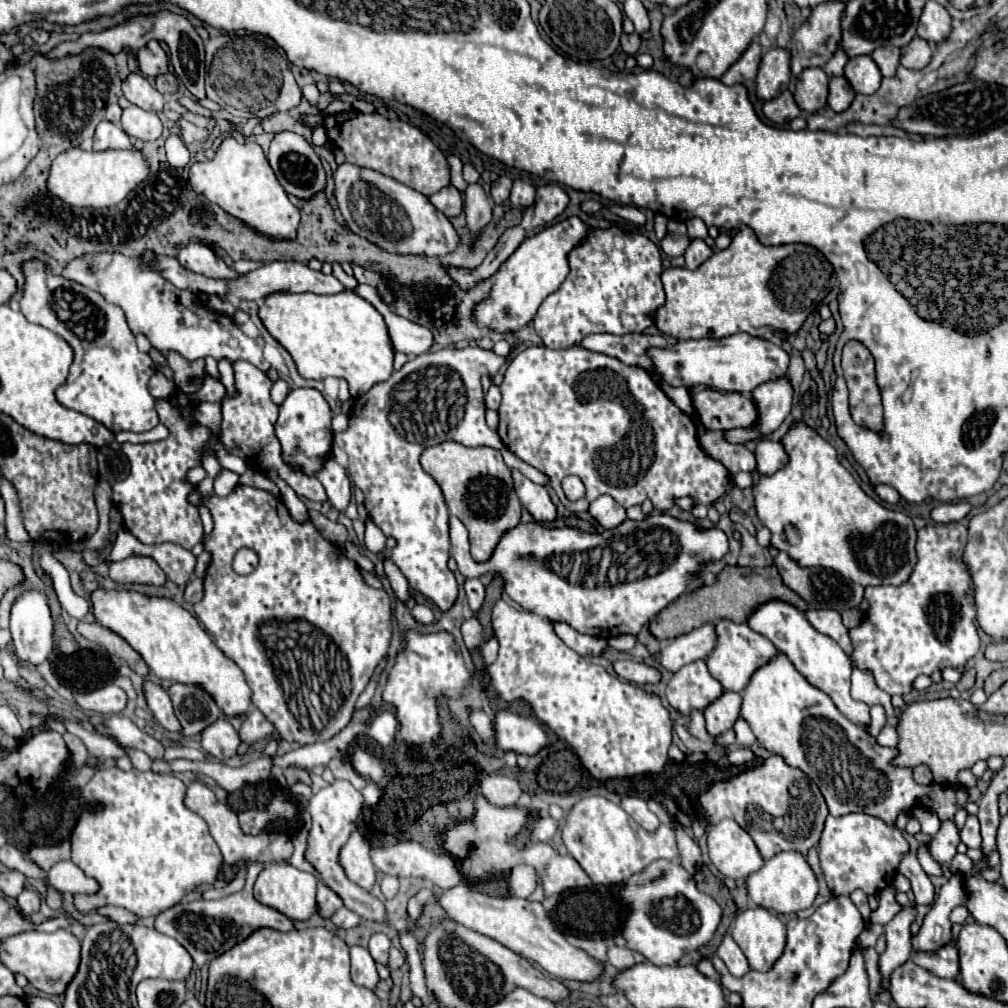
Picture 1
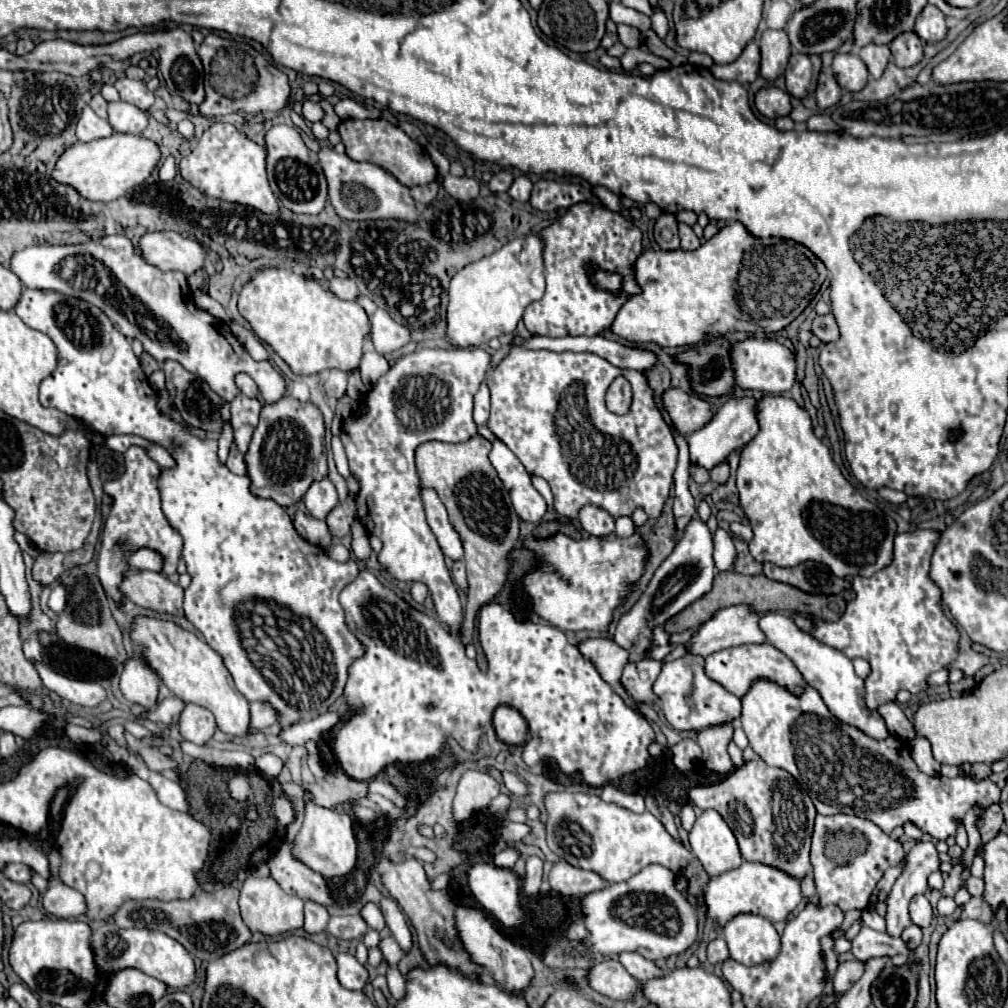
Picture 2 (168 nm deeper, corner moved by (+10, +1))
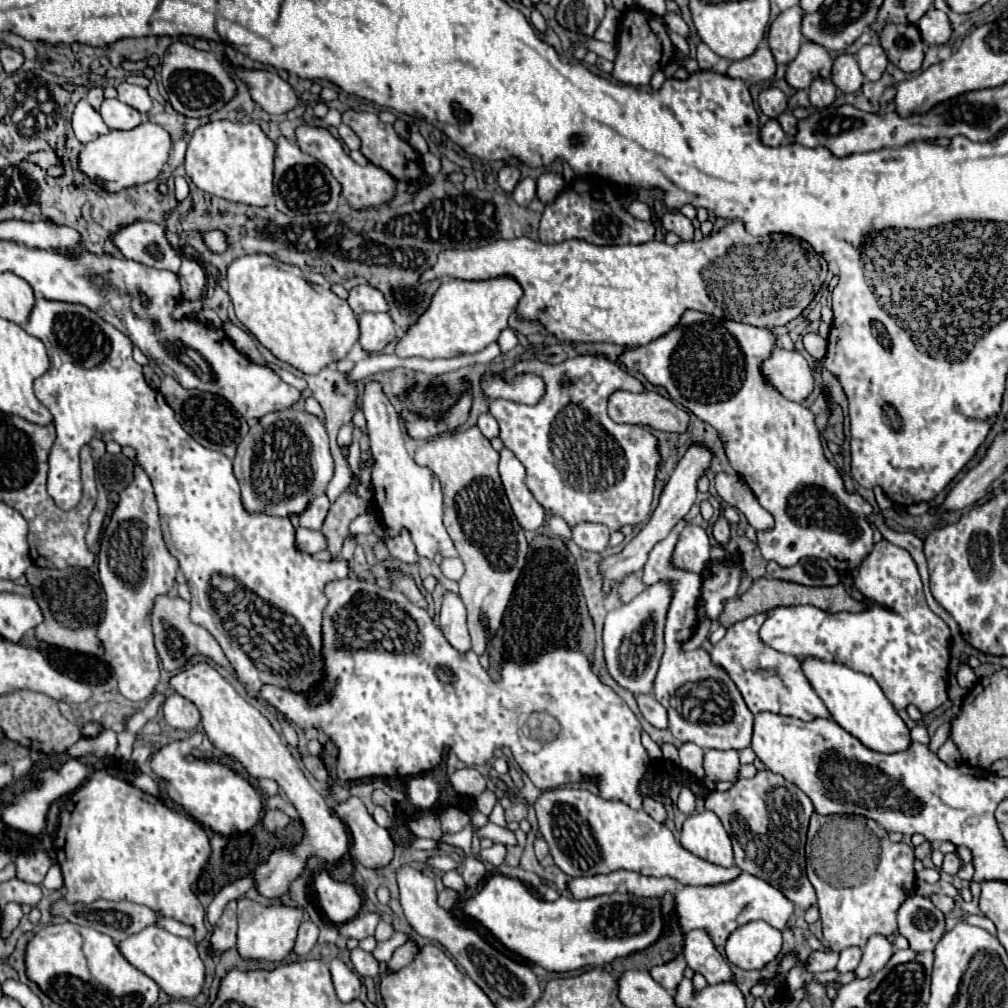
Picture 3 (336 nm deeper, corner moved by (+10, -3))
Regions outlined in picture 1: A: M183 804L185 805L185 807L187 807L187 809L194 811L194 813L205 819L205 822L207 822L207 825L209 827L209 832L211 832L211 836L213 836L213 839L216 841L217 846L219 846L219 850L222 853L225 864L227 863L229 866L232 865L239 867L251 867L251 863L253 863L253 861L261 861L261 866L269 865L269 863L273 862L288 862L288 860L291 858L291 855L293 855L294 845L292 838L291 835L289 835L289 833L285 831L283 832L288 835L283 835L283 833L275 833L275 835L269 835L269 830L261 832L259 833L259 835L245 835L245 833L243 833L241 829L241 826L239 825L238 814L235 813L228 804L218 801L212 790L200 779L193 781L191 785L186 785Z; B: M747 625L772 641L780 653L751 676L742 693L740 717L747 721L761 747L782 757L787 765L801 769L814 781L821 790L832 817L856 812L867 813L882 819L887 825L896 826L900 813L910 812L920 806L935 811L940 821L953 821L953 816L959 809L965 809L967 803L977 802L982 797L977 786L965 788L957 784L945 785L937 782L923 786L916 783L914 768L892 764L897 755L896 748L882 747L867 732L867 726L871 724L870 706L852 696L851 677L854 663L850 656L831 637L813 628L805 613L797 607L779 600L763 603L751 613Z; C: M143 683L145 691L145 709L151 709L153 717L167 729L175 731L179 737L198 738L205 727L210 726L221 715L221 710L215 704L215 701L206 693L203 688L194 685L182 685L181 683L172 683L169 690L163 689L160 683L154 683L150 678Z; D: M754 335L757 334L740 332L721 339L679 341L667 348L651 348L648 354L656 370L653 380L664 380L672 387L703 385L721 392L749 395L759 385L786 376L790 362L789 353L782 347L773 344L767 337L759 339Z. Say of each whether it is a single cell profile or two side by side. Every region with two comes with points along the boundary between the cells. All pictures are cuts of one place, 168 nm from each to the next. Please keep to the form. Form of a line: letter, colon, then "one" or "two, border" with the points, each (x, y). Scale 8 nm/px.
A: one
B: two, border (780, 653), (782, 652), (814, 686), (820, 688), (850, 720), (866, 728)
C: two, border (169, 690), (168, 693), (173, 711), (180, 724), (178, 734)
D: one

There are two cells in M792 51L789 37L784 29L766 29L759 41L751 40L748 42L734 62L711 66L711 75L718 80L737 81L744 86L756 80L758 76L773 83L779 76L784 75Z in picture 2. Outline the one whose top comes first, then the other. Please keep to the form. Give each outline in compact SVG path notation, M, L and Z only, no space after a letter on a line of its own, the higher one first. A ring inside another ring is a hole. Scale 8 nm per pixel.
M766 29L760 40L759 76L773 83L784 75L792 55L792 46L784 29Z
M751 40L734 62L711 66L710 71L718 80L737 81L745 86L758 78L759 67L759 41Z

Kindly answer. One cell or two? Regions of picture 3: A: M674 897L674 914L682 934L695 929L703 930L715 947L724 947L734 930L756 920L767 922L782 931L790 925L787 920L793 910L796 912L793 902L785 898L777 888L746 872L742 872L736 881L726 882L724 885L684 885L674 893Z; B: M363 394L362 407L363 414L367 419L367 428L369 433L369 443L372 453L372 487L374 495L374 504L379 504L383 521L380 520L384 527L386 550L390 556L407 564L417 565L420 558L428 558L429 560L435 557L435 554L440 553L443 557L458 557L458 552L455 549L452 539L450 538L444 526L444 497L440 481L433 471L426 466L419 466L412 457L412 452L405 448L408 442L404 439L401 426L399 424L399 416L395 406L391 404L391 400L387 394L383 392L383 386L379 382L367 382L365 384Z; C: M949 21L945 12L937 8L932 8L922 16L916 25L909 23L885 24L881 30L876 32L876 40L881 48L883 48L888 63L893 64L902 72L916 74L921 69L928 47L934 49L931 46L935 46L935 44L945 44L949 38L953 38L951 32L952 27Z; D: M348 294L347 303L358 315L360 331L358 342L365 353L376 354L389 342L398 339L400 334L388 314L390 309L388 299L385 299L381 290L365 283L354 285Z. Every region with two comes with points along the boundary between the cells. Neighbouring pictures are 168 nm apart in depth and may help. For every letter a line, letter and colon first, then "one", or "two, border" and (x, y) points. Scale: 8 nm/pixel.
A: one
B: two, border (385, 537), (394, 537), (398, 533), (405, 531), (409, 535), (413, 548), (420, 557)
C: two, border (915, 25), (918, 27), (920, 37), (928, 46)
D: two, border (387, 313), (362, 311), (358, 315)

